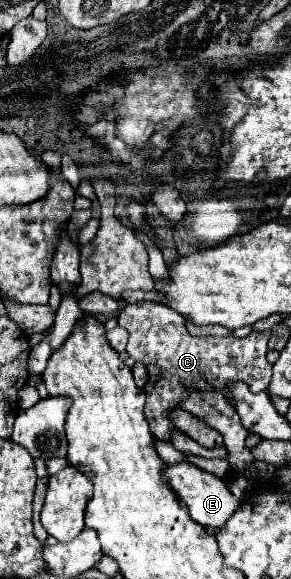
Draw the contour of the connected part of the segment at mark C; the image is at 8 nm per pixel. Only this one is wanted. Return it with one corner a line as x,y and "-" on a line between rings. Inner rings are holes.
127,304
117,322
129,332
127,354
141,362
147,368
149,380
145,384
145,418
151,426
151,432
157,440
171,442
175,424
171,422
171,410
179,408
179,404
189,396
191,390
215,390
225,394
229,404
235,404
229,396
229,384
245,382
251,392
263,392
271,382
271,364
267,362
267,342
269,330
251,332
245,338
235,336
203,336
195,338
185,328
185,318
175,310
155,304

